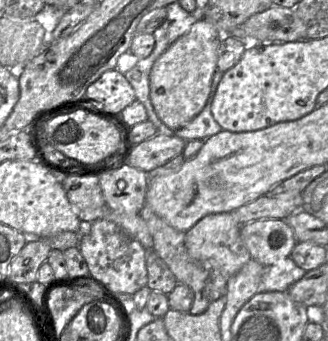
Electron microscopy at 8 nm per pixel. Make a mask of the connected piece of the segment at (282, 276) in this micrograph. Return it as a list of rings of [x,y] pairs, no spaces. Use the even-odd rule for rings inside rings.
[[[289,256],[266,268],[263,274],[261,292],[287,292],[289,287],[300,280],[306,271],[298,267]]]

